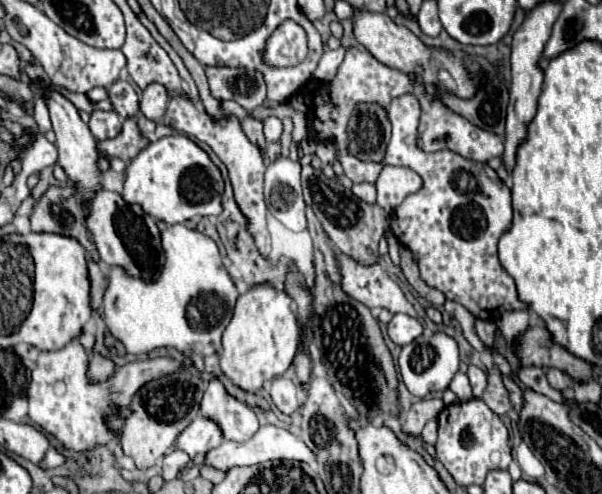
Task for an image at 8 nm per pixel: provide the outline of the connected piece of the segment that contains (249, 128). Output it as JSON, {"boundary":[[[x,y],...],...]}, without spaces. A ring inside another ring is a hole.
{"boundary":[[[245,118],[245,120],[241,120],[241,126],[243,126],[243,132],[247,134],[247,138],[253,144],[257,144],[261,148],[261,152],[265,154],[267,142],[263,138],[263,122],[261,120],[255,120],[255,118]]]}

